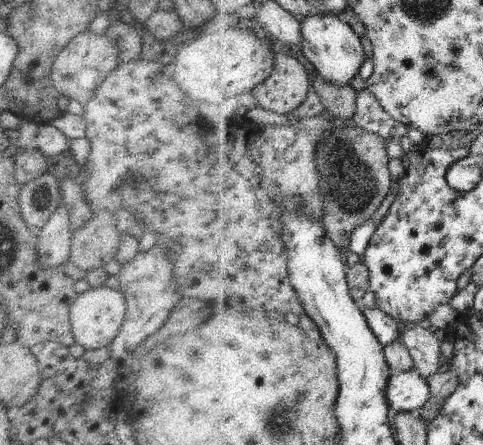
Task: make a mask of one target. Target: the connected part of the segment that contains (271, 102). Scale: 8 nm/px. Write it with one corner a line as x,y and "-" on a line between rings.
276,55
273,68
275,71
255,88
249,102
289,116
306,102
314,88
313,81
306,66
291,55

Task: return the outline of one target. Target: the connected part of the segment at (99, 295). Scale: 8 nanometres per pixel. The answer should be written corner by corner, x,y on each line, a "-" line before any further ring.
103,285
99,288
91,287
86,292
79,294
72,303
69,312
71,331
75,342
86,350
98,350
107,347
116,338
125,319
125,312
125,294
120,290

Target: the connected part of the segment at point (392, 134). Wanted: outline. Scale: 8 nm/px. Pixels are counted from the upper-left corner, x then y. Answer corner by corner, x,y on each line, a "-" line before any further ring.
370,90
359,92
356,124
365,131
379,134
386,140
400,140
410,134
410,127
397,121
380,102
380,99

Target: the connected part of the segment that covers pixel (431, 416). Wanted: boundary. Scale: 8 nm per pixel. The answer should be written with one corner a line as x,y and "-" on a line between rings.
454,368
436,373
429,380
432,387
432,398
419,413
426,420
434,421
442,414
447,400
458,390
461,380

